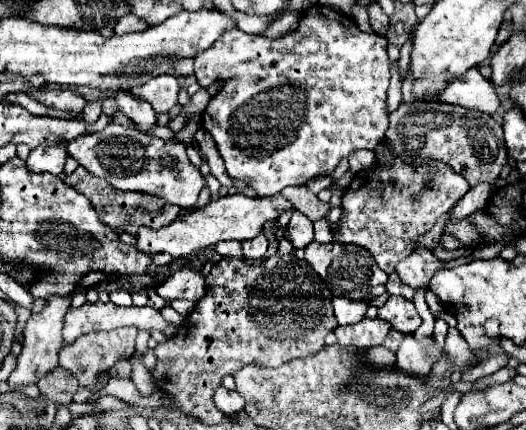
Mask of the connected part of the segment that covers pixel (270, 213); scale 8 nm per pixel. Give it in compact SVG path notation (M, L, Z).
M240 192L228 194L218 200L210 200L204 208L196 208L186 214L180 212L180 216L174 222L170 222L168 226L160 228L160 230L140 226L140 230L136 234L136 250L140 250L148 256L166 252L172 258L182 258L192 252L198 252L202 248L214 246L220 240L240 240L242 242L242 240L254 238L258 232L262 232L264 222L276 220L290 206L292 204L282 194L274 194L274 196L266 196L266 198L244 196Z

